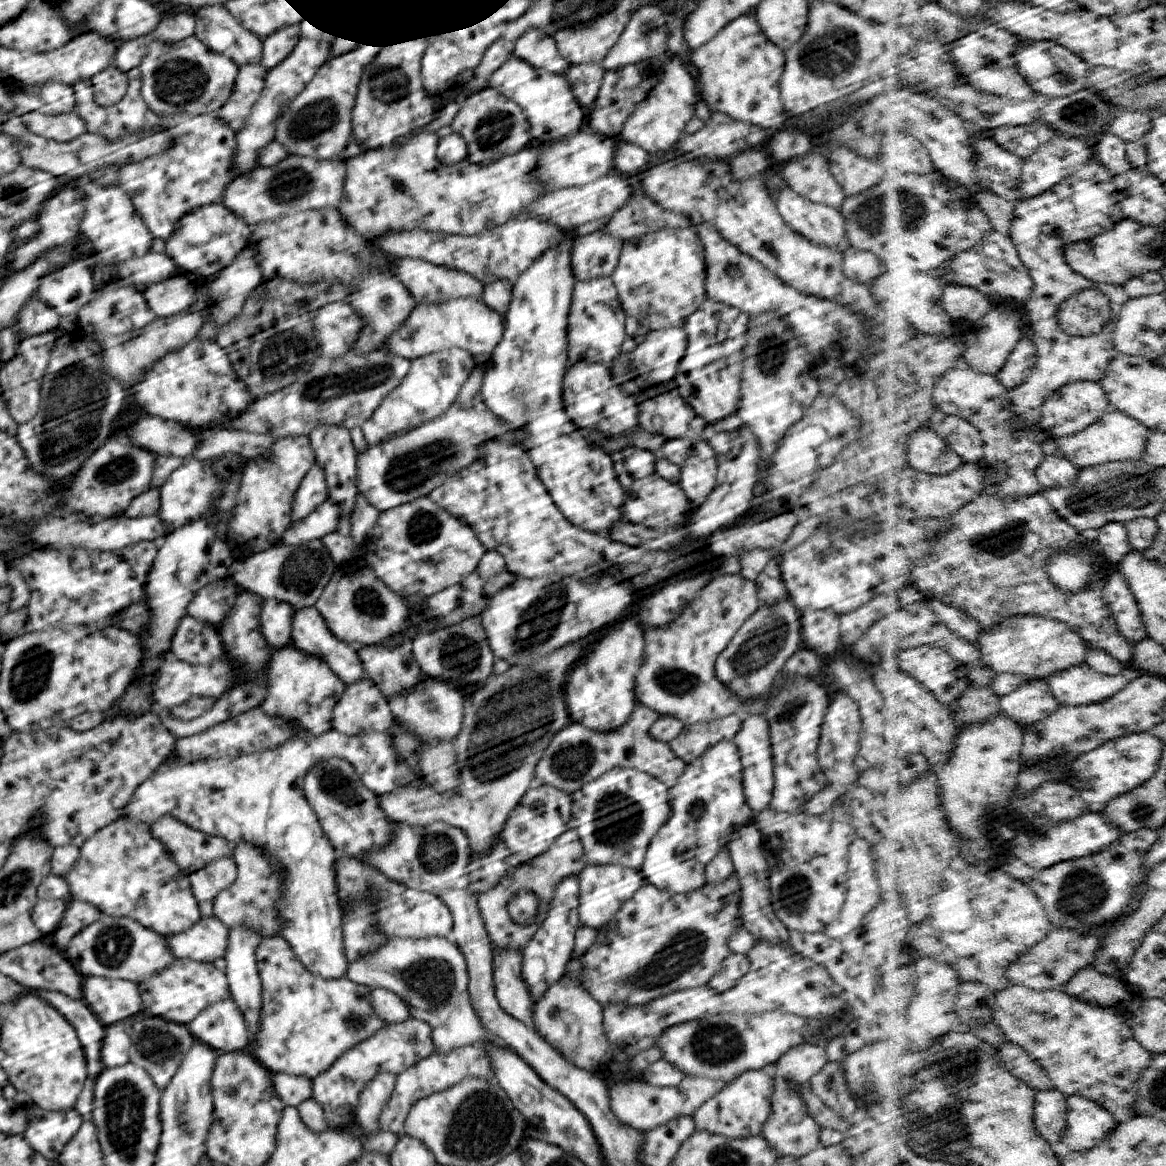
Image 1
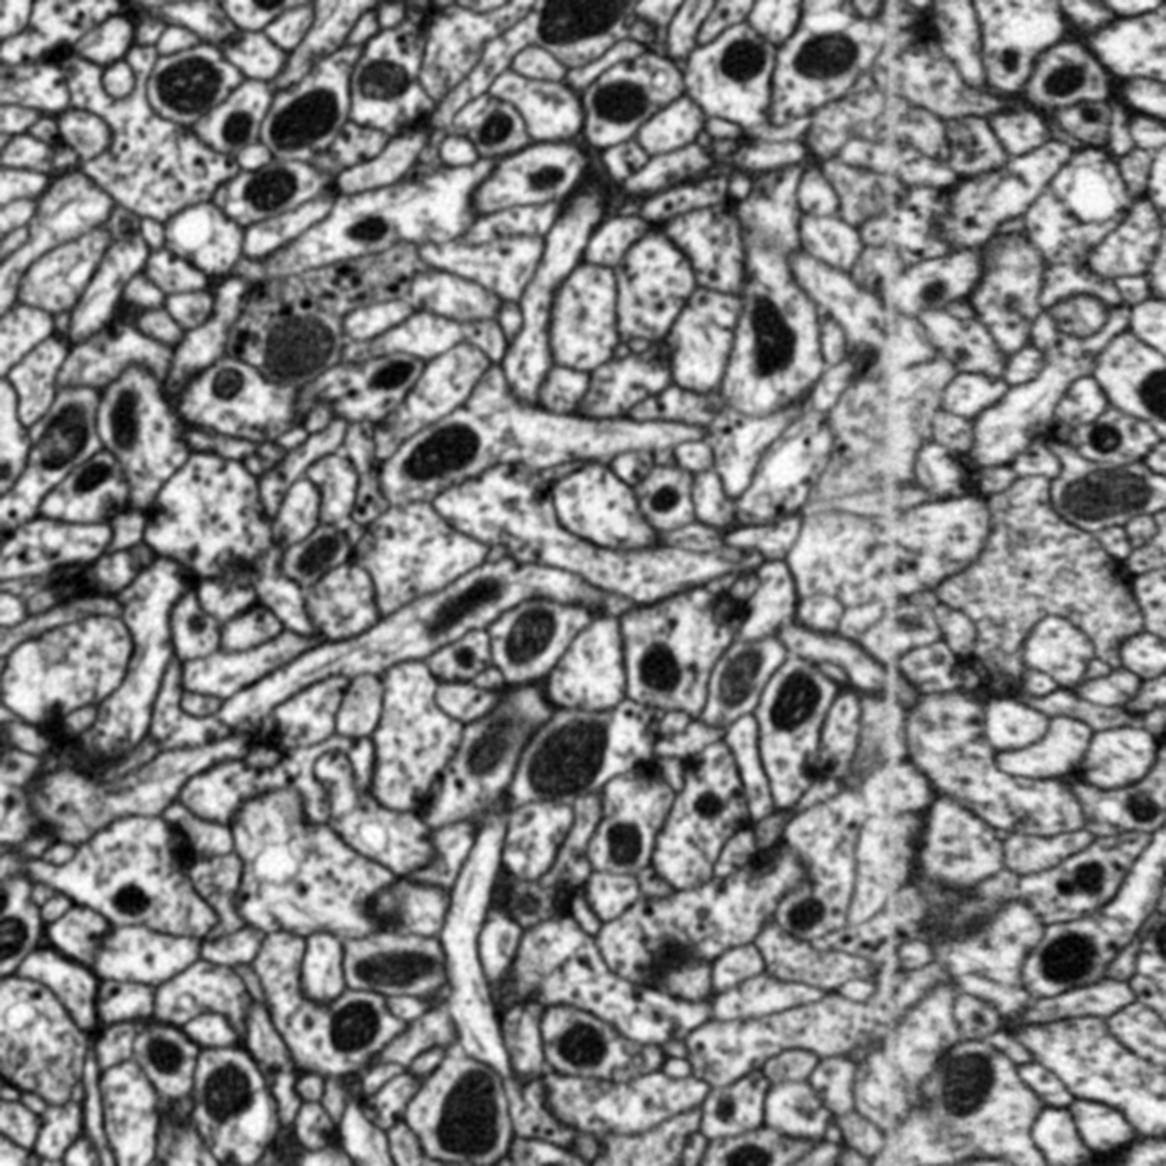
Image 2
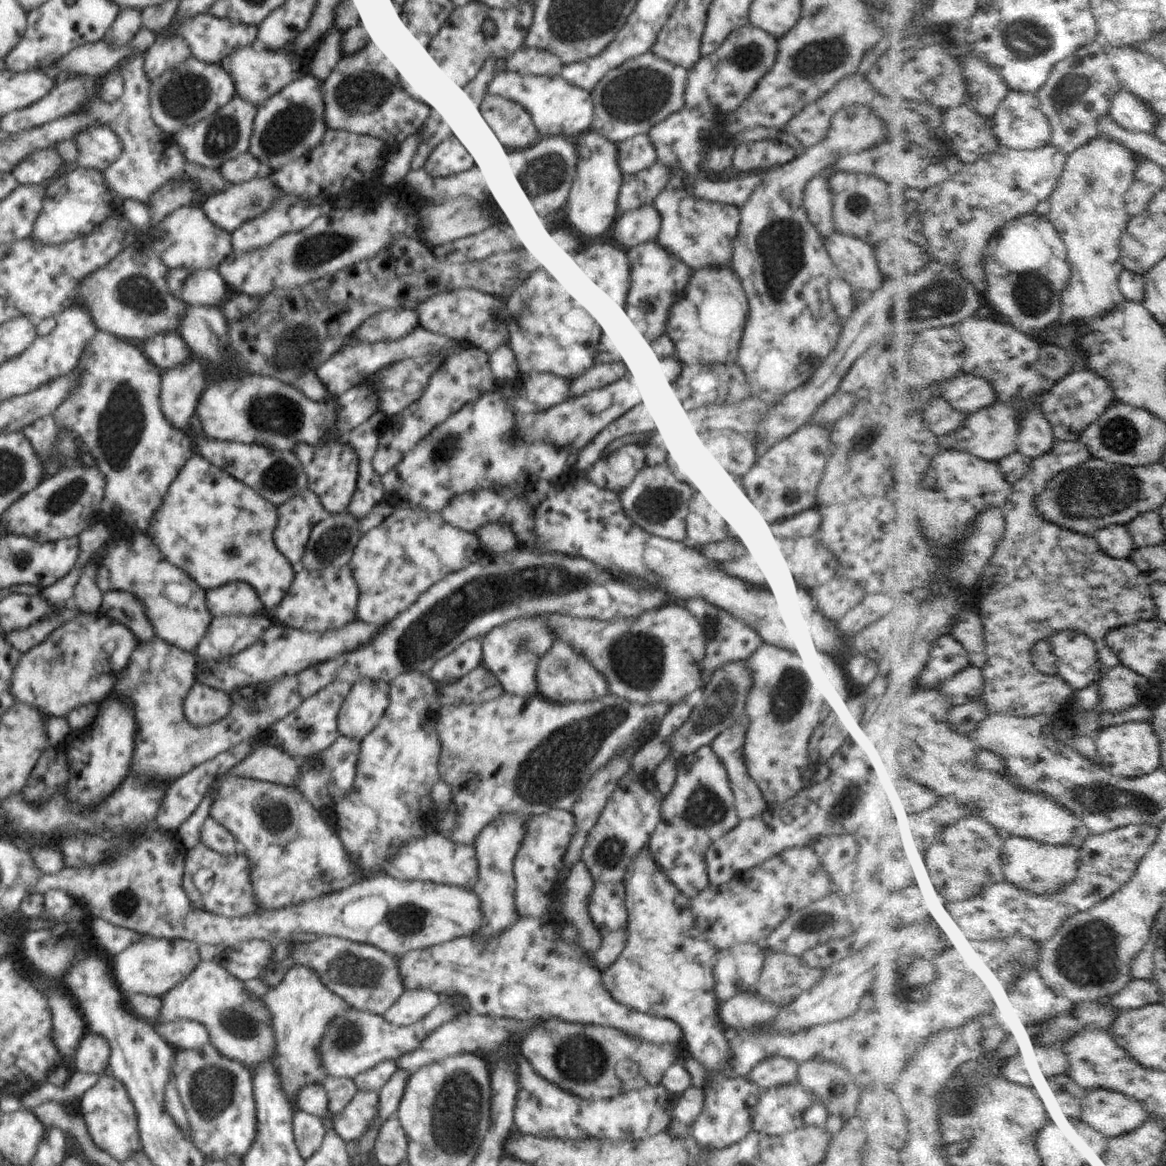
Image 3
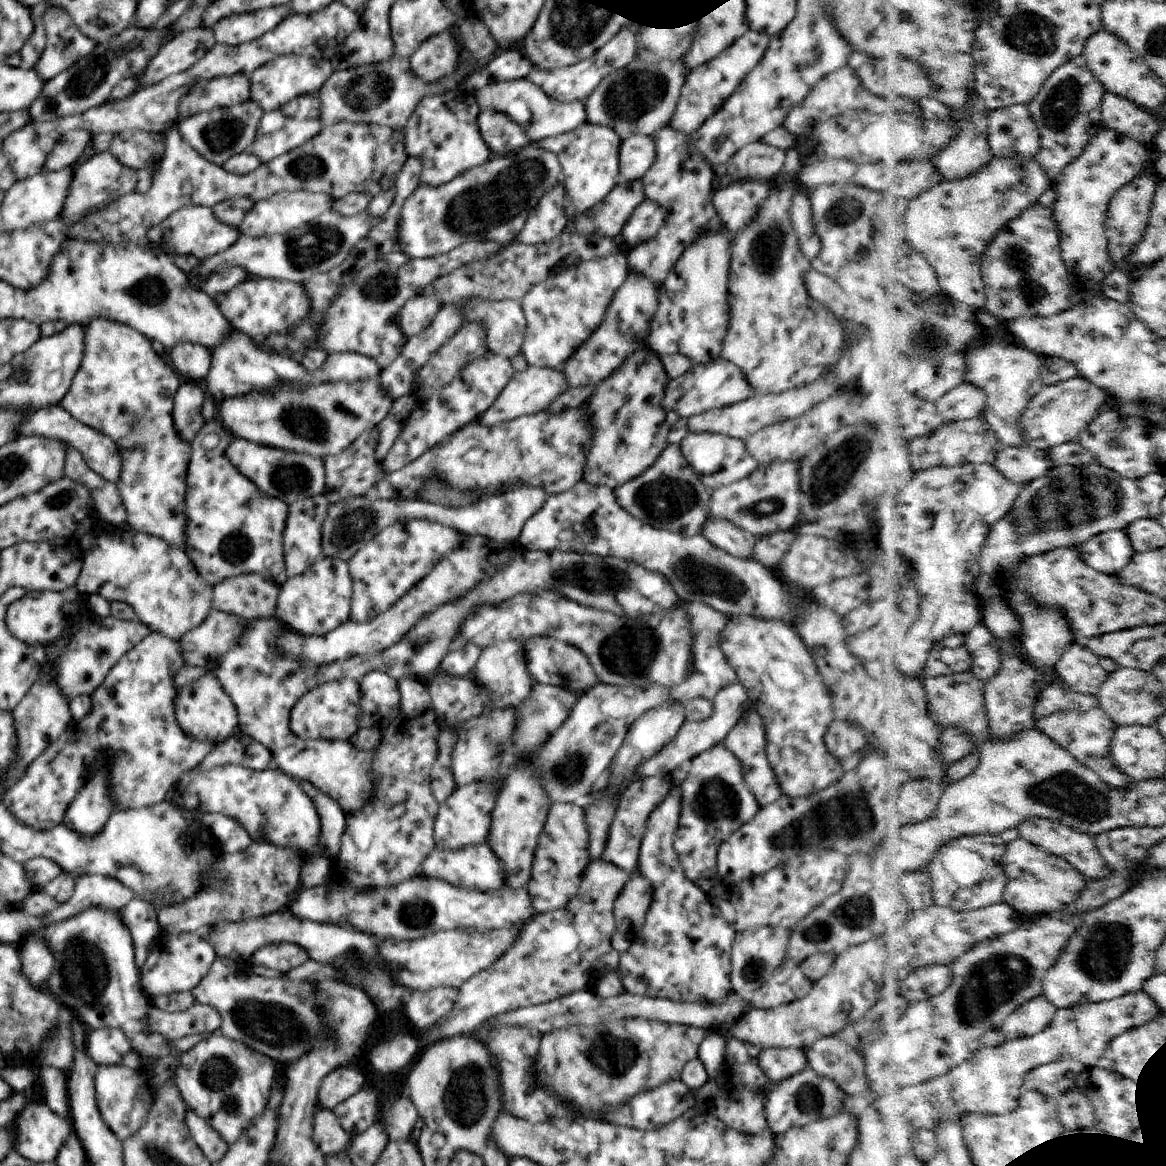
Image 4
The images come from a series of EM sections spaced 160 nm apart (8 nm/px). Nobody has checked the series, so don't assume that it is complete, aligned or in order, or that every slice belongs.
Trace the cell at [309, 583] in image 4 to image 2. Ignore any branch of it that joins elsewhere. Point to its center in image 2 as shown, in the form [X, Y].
[341, 606]

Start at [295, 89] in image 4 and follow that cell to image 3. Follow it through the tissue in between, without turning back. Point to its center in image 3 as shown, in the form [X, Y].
[256, 72]

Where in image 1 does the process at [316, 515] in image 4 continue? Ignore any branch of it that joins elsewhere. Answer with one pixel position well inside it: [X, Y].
[313, 490]

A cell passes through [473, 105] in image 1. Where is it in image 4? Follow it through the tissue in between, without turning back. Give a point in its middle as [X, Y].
[503, 136]

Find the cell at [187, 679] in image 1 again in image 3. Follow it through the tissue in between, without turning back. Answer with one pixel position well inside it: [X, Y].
[281, 651]

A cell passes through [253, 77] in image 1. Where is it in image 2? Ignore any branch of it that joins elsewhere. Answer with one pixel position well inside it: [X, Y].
[236, 123]

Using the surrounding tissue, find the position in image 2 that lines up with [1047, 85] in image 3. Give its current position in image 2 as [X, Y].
[1039, 90]

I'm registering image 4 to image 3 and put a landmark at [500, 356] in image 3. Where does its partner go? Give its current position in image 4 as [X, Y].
[510, 350]

